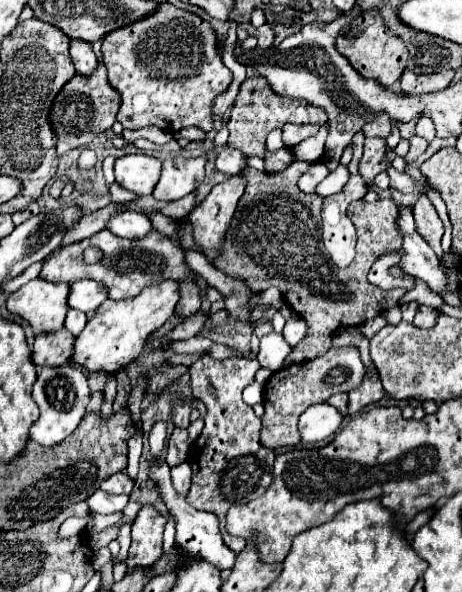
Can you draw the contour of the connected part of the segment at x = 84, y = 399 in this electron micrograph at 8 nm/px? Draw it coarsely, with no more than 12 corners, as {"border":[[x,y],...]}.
{"border":[[42,367],[32,389],[30,439],[62,443],[90,401],[78,367]]}

